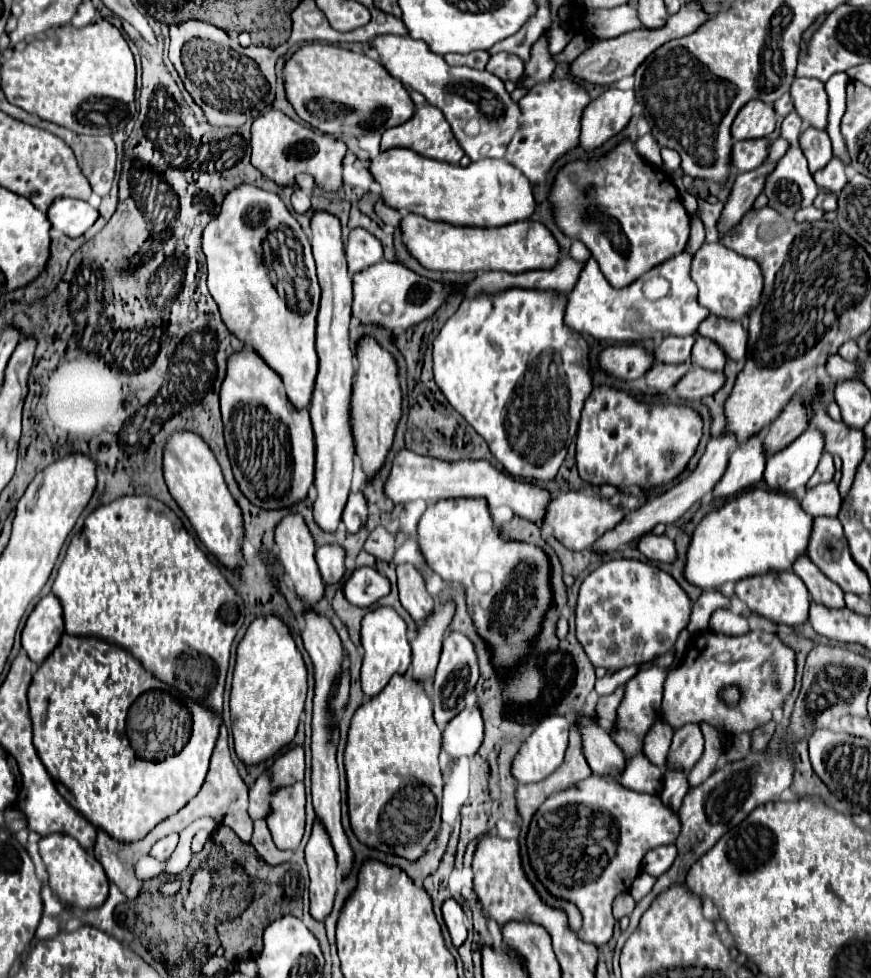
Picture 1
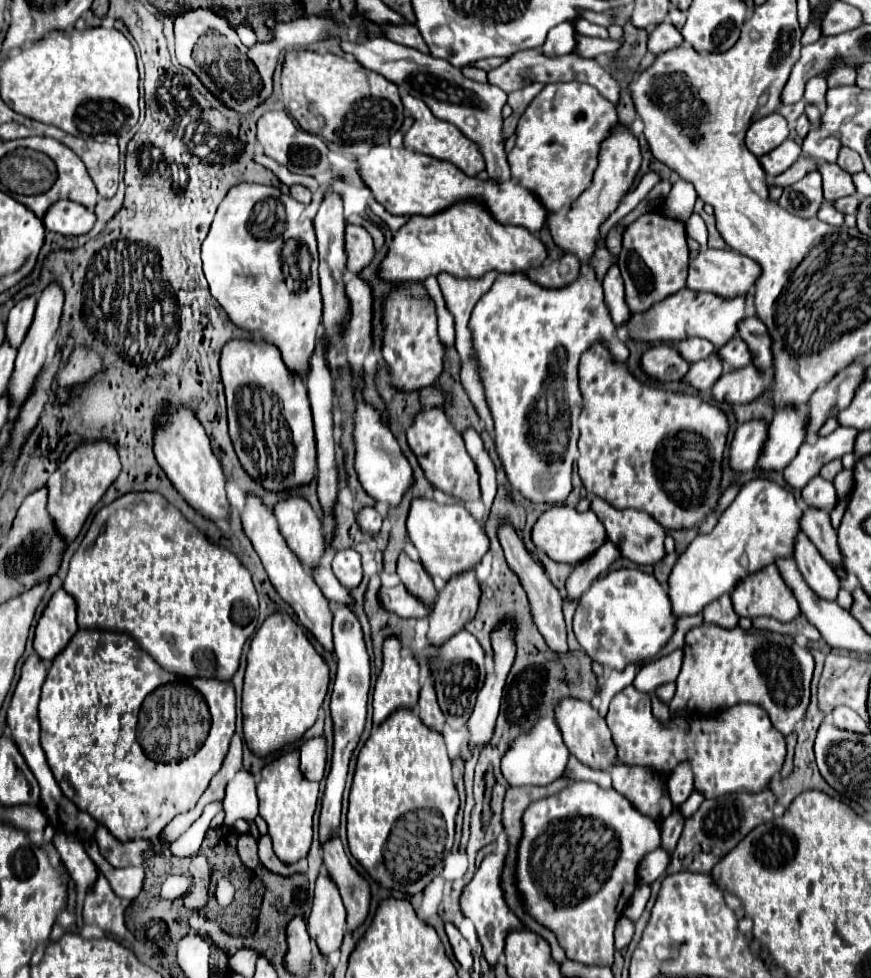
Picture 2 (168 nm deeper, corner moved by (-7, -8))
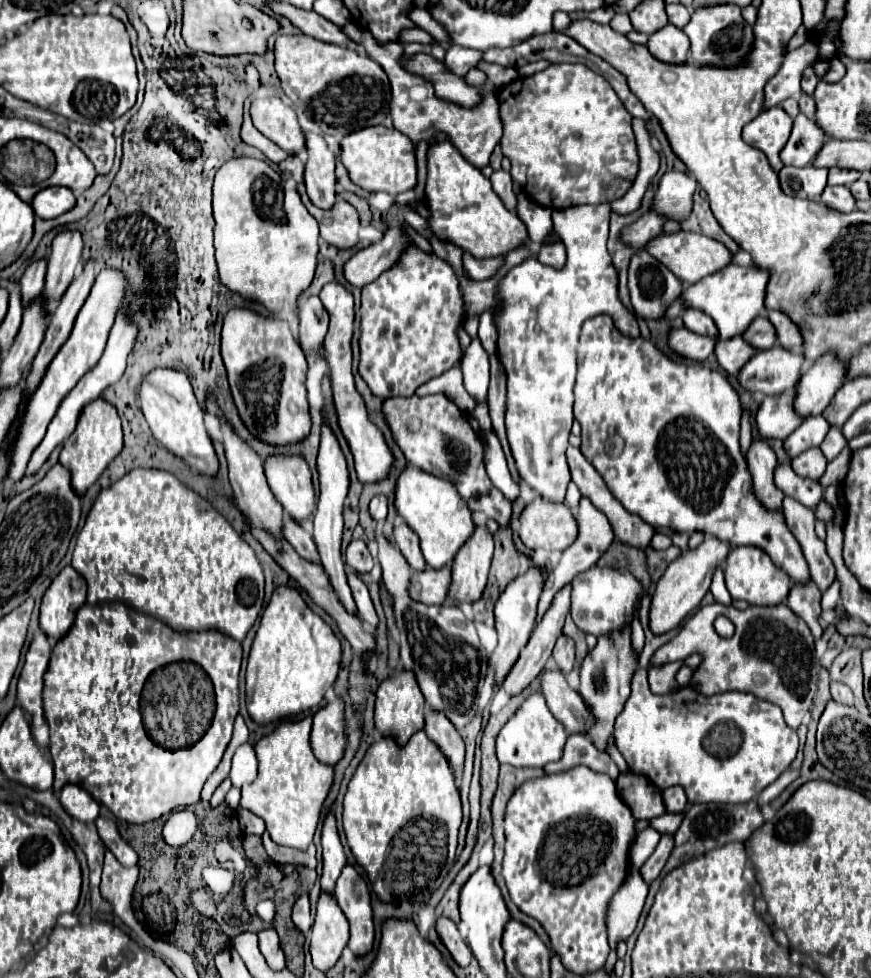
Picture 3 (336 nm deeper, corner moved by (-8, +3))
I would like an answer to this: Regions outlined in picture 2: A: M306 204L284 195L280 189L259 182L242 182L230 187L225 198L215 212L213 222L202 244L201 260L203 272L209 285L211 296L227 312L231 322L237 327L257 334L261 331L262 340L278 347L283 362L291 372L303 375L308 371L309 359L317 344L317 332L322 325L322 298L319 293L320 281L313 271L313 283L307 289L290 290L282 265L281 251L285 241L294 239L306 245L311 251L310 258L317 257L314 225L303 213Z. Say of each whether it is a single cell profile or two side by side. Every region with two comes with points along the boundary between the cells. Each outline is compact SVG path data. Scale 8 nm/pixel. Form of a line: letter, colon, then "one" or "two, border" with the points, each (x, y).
A: one

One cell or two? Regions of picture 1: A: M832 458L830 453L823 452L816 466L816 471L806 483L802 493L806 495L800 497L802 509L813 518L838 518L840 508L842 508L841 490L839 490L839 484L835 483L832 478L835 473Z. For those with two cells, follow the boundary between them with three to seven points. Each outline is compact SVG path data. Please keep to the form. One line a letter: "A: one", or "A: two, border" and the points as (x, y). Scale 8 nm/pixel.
A: two, border (833, 480), (818, 483), (804, 490)

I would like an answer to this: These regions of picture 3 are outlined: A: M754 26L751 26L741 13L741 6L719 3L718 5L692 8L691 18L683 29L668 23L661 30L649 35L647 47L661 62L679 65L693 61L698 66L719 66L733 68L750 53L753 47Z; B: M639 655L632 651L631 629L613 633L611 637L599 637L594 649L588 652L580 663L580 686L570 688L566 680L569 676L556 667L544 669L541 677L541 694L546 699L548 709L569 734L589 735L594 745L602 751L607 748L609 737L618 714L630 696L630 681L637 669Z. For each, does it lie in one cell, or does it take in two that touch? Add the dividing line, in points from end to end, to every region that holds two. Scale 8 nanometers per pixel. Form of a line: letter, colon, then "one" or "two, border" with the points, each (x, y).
A: two, border (683, 29), (689, 39), (690, 59)
B: two, border (577, 688), (576, 690), (594, 716), (594, 724), (588, 733)

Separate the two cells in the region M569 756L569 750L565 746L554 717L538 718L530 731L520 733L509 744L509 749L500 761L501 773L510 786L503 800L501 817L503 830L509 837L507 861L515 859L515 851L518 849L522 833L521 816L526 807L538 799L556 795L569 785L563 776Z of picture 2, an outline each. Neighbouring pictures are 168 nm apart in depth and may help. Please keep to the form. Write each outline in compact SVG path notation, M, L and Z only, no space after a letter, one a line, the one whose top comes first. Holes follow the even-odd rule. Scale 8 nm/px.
M540 717L535 720L530 731L520 733L509 744L509 749L506 750L500 761L501 773L509 786L550 785L563 776L569 756L569 750L565 746L554 717Z
M564 776L556 779L550 785L544 786L510 786L507 789L502 805L501 824L507 837L509 848L507 849L507 861L515 859L515 851L518 849L522 833L521 816L531 803L551 795L556 795L569 785Z

